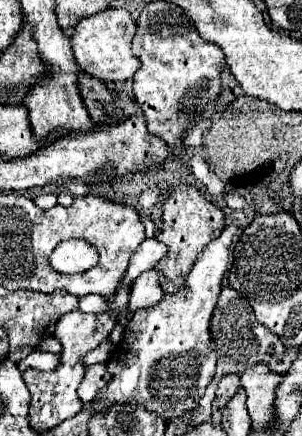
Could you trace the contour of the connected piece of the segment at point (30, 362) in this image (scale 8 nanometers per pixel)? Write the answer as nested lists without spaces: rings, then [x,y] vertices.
[[[34,349],[28,357],[24,357],[22,361],[18,361],[18,367],[20,367],[22,371],[26,371],[28,367],[36,367],[36,369],[50,371],[50,369],[56,369],[56,367],[58,367],[58,355],[54,355],[54,353],[44,353],[44,351]]]

